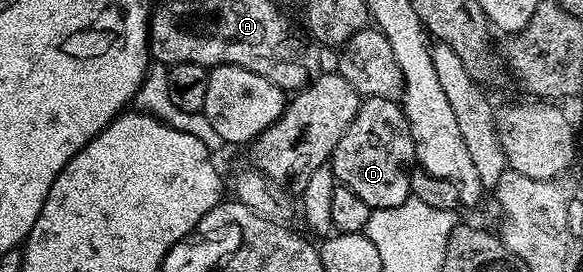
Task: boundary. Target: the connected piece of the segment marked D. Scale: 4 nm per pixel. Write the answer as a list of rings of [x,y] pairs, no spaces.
[[[368,97],[359,104],[356,119],[340,135],[328,164],[335,182],[351,189],[373,211],[398,207],[411,200],[410,164],[413,166],[415,161],[414,140],[401,104],[383,97]]]

